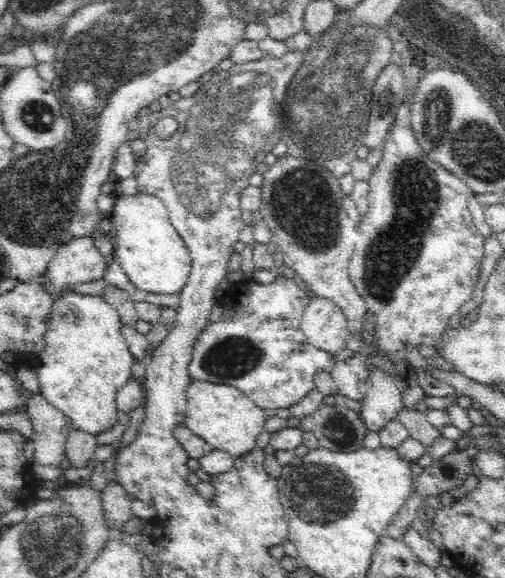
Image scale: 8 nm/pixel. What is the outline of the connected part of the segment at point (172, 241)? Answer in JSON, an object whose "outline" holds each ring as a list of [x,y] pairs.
{"outline":[[[140,192],[135,195],[115,195],[113,209],[108,216],[112,224],[111,239],[115,250],[113,257],[120,261],[130,282],[137,289],[147,293],[172,294],[184,288],[191,271],[191,256],[184,239],[172,226],[162,199]]]}

